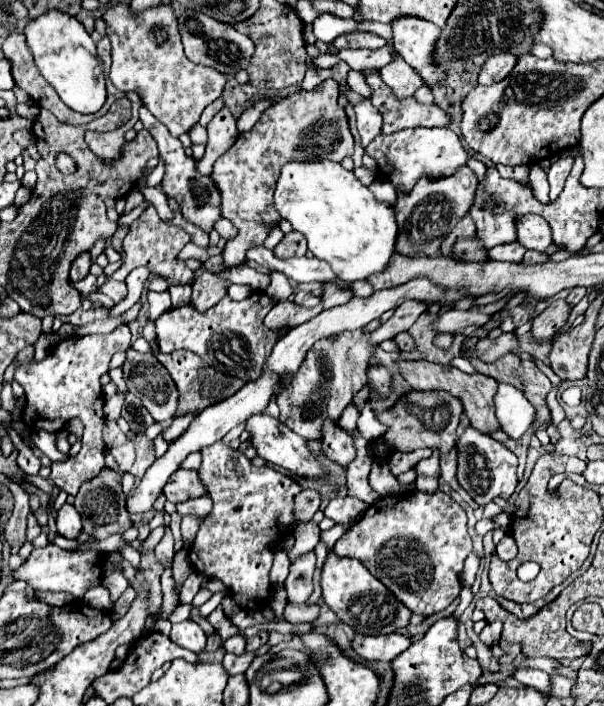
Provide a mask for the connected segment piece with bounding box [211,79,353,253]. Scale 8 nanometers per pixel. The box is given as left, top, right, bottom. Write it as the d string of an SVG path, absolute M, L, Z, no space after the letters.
M333 79L323 81L313 91L299 91L285 97L267 109L255 127L241 133L235 145L215 161L211 177L221 193L221 215L239 229L239 235L233 239L237 251L245 253L251 245L261 245L269 231L279 225L281 215L273 205L273 189L285 163L315 159L341 163L345 157L353 155L353 135L337 97L339 89Z

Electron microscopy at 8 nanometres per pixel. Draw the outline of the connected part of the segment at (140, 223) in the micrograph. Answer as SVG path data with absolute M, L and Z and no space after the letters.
M149 205L143 215L131 223L129 227L129 233L127 237L123 239L123 267L119 271L115 271L111 277L107 279L115 279L115 281L125 281L125 277L135 269L135 267L149 267L155 275L161 275L165 279L171 279L171 281L181 281L181 283L191 283L193 279L193 271L185 265L185 261L179 261L177 255L179 251L191 241L189 233L185 233L181 227L175 227L175 225L167 225L159 219L157 211L153 205Z

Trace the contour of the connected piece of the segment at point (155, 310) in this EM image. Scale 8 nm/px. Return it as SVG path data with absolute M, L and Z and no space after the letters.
M149 291L147 293L147 301L149 301L151 319L157 319L157 317L161 317L161 313L165 313L165 311L171 309L171 299L169 299L169 293L167 291L163 291L163 293Z

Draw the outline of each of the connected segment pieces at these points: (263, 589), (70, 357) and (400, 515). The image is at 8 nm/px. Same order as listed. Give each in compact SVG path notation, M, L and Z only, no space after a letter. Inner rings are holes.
M221 441L201 449L201 457L203 459L197 473L209 497L213 499L213 511L203 519L197 537L189 549L191 563L205 577L223 581L223 585L231 593L231 599L241 609L261 611L269 603L273 589L269 583L269 571L273 565L273 553L271 553L273 541L277 541L281 533L289 533L289 527L293 523L293 497L301 491L301 487L287 475L271 469L271 465L265 467L251 465L251 461L239 449L233 449L231 445L225 445Z
M123 323L109 335L89 335L75 341L63 341L49 349L49 355L41 363L27 363L19 365L15 371L15 381L25 389L25 409L21 415L21 421L31 429L45 429L47 433L57 433L65 427L67 421L73 417L81 419L83 423L83 447L77 457L69 461L53 463L53 471L49 479L41 479L25 475L25 481L29 485L35 485L43 493L49 495L49 501L55 497L53 487L59 491L65 491L67 495L77 495L79 487L85 481L91 481L105 469L105 443L103 443L103 427L105 427L105 413L103 403L99 399L103 397L101 391L101 375L109 371L109 361L117 351L125 351L131 347L131 331ZM53 353L53 355L51 355Z
M411 491L405 495L383 497L373 505L369 505L361 521L357 521L357 525L351 525L345 531L345 535L335 543L333 553L337 553L339 557L359 559L413 613L433 615L449 607L461 591L463 563L465 563L465 557L471 553L467 515L465 515L465 509L443 491L435 491L435 493Z

